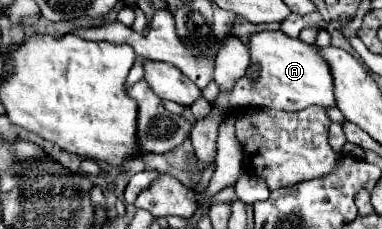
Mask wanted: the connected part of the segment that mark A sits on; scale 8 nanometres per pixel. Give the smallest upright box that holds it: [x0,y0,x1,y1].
[217,32,335,110]

